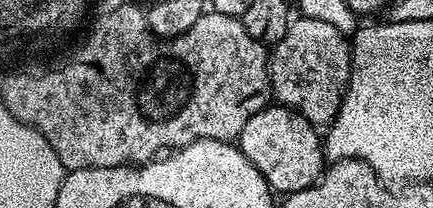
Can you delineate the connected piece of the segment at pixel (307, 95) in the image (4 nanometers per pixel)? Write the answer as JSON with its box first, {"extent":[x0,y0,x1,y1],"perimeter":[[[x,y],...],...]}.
{"extent":[269,16,351,126],"perimeter":[[[307,16],[304,20],[292,19],[289,30],[281,42],[277,42],[269,52],[269,71],[271,74],[271,90],[274,99],[285,108],[295,111],[316,126],[330,125],[339,113],[343,101],[343,93],[347,91],[349,74],[351,73],[351,44],[327,20],[318,20],[315,16]]]}

